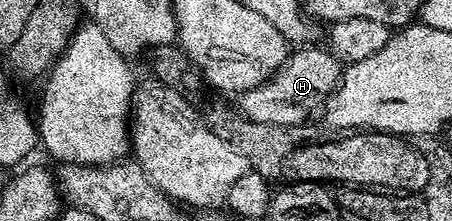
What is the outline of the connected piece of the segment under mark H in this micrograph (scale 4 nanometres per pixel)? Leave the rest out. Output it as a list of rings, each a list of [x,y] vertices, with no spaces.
[[[301,45],[296,48],[271,78],[250,91],[240,92],[240,114],[251,122],[265,122],[275,126],[300,127],[310,122],[313,114],[324,108],[329,96],[341,81],[343,64],[324,46]]]

